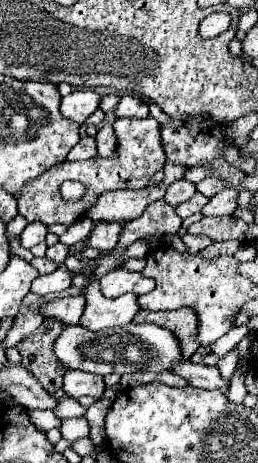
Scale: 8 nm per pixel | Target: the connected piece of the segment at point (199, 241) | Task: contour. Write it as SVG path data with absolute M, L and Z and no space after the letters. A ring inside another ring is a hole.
M185 234L183 236L183 242L185 242L185 246L189 248L191 254L197 254L205 246L209 246L213 240L207 238L207 236L191 236L191 234Z

